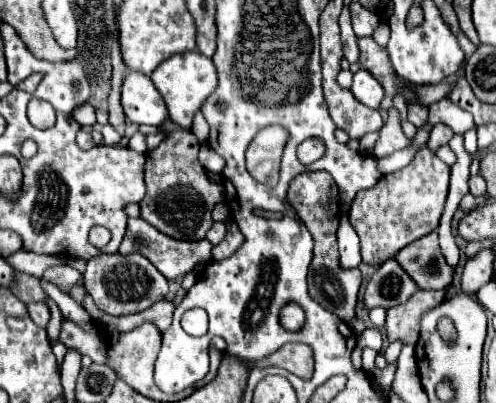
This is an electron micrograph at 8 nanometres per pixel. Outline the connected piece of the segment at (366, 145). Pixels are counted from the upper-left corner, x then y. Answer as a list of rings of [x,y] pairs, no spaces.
[[[377,131],[364,135],[360,141],[359,152],[363,154],[372,154],[374,144],[378,138],[379,132]]]

